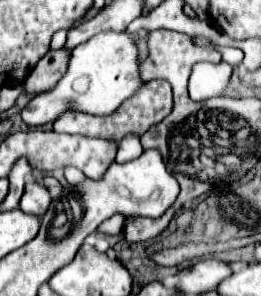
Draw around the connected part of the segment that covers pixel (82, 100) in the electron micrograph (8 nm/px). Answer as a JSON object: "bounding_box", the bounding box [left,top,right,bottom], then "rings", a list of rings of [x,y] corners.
{"bounding_box":[21,31,141,127],"rings":[[[127,31],[121,33],[99,33],[87,43],[73,49],[69,69],[65,77],[51,89],[51,93],[35,95],[23,109],[21,119],[29,127],[41,127],[55,121],[63,111],[75,109],[91,115],[109,115],[125,99],[129,99],[141,87],[137,47]]]}

